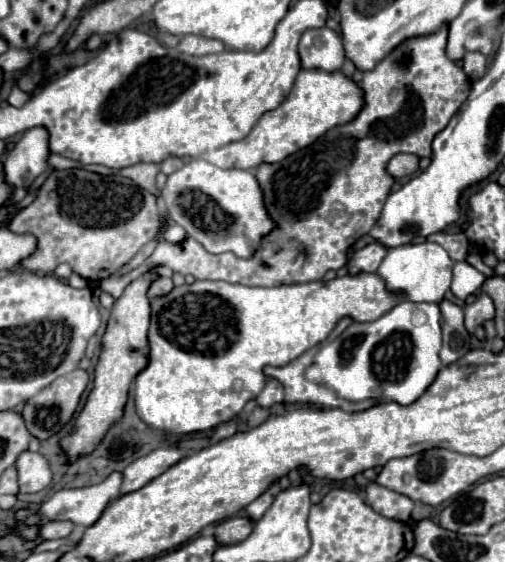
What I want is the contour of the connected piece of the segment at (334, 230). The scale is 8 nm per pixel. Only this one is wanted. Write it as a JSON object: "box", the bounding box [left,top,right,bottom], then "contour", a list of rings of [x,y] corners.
{"box":[101,23,471,299],"contour":[[[447,23],[429,35],[419,35],[405,39],[401,45],[397,45],[385,59],[381,59],[375,69],[363,73],[361,87],[365,91],[365,107],[361,113],[347,125],[335,127],[317,141],[307,153],[299,151],[291,157],[287,157],[281,163],[265,163],[253,169],[261,189],[263,189],[263,201],[269,217],[275,221],[275,227],[263,237],[261,245],[249,259],[241,259],[233,253],[209,253],[199,241],[193,237],[187,237],[183,243],[169,243],[161,241],[155,249],[155,253],[135,271],[123,275],[123,277],[107,277],[101,281],[101,289],[111,293],[115,299],[123,293],[125,285],[133,279],[137,279],[147,267],[155,265],[167,265],[175,273],[181,275],[193,275],[197,281],[201,279],[221,279],[227,283],[241,283],[241,285],[261,285],[261,287],[275,287],[285,283],[309,283],[309,281],[321,281],[327,271],[337,271],[345,267],[347,263],[347,251],[351,245],[369,233],[369,229],[375,225],[383,203],[395,183],[395,179],[387,173],[387,163],[397,153],[415,153],[419,157],[431,155],[431,141],[439,131],[447,127],[451,117],[459,111],[463,101],[469,97],[471,83],[465,75],[465,71],[449,61],[445,55],[447,45]]]}

